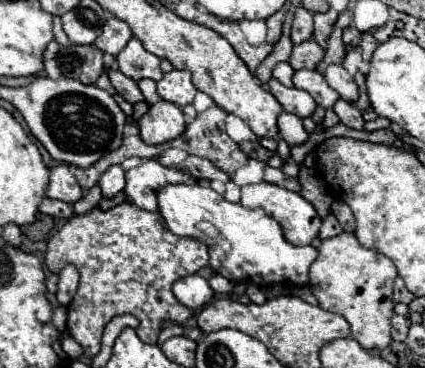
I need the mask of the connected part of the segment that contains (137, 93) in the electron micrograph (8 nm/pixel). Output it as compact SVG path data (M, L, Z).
M106 71L106 73L108 73L108 77L110 77L114 89L116 89L126 101L130 101L130 103L144 101L144 95L142 95L142 91L138 89L138 85L136 85L134 79L126 77L122 71Z

